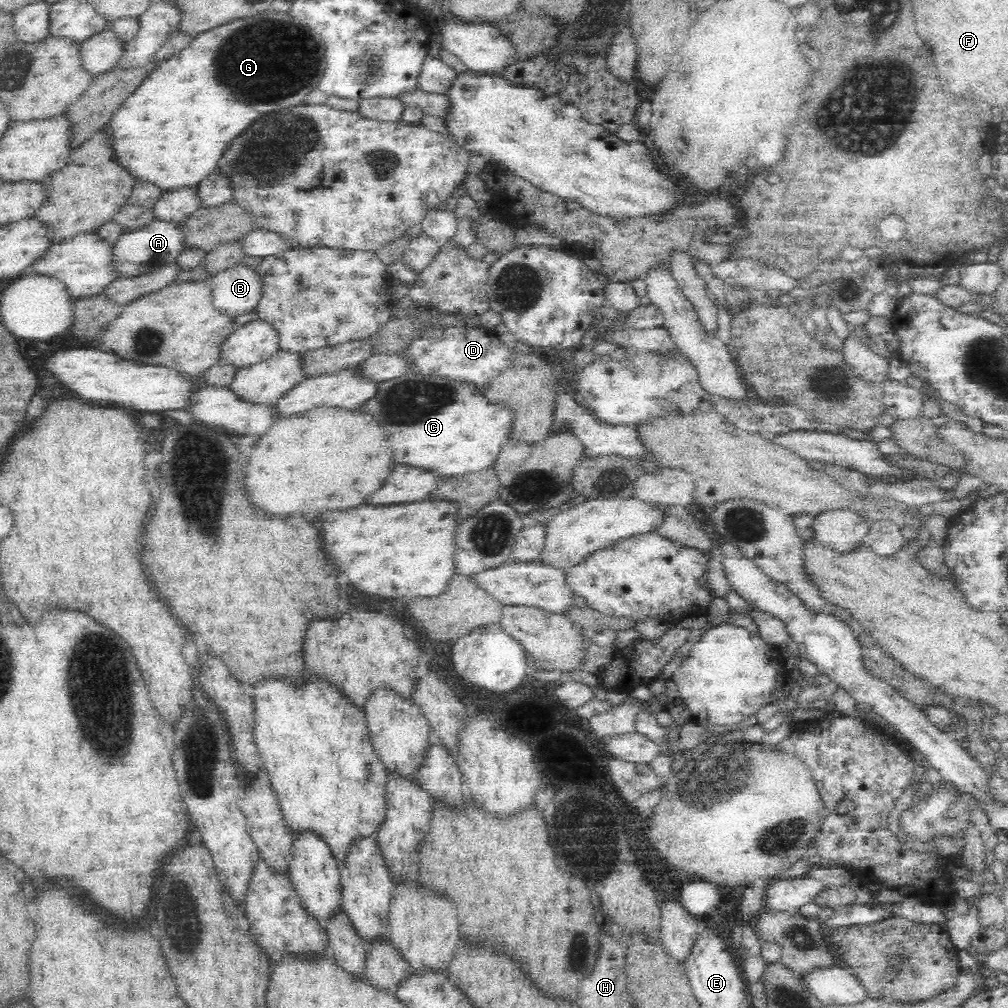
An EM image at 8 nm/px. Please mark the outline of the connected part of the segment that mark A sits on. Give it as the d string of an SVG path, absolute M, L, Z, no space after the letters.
M156 219L134 232L122 233L115 242L113 252L113 265L117 276L140 276L177 260L178 255L186 249L182 225L182 222Z

